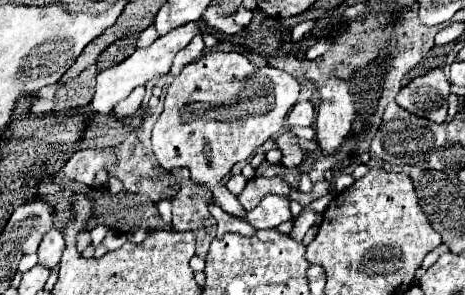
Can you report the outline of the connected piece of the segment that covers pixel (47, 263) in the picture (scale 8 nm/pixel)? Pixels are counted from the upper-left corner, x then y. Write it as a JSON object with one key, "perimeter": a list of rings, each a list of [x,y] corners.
{"perimeter":[[[51,229],[41,245],[39,245],[39,265],[43,267],[57,267],[59,261],[61,261],[61,255],[63,255],[63,249],[65,249],[65,239],[63,235],[57,231],[57,229]]]}

